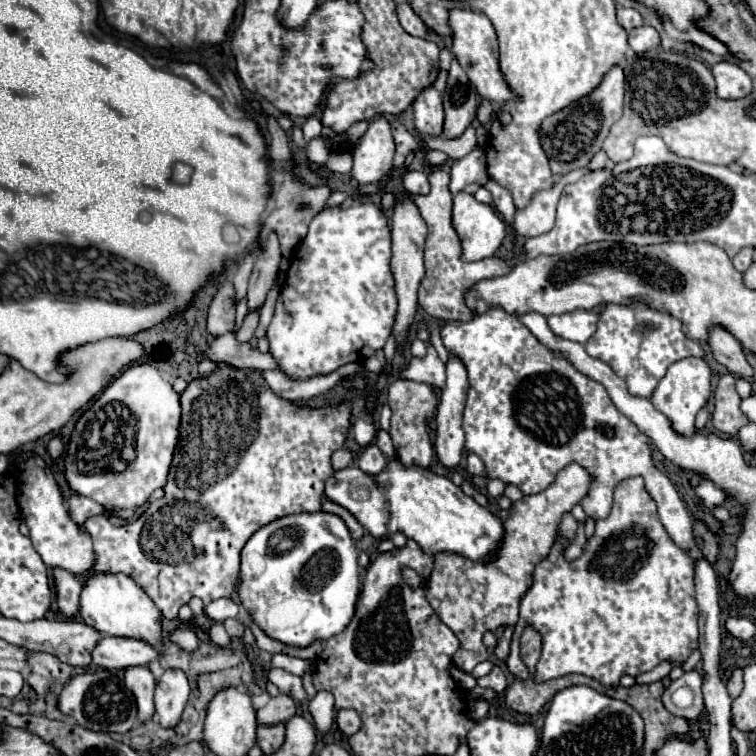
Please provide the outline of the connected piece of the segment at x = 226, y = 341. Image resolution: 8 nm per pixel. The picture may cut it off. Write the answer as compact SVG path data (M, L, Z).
M232 333L214 339L208 345L208 349L198 355L198 361L204 359L210 359L214 363L230 363L234 367L244 369L274 369L274 359L270 359L270 353L260 353L258 349L252 349L248 343L238 343Z

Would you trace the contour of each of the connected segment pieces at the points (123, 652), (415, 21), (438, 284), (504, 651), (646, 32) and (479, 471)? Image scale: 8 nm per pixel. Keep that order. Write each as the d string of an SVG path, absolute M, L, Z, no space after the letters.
M102 635L92 651L92 663L102 669L126 669L126 667L148 666L158 681L163 674L159 666L160 653L156 647L136 639L118 639Z
M402 3L398 5L398 17L400 17L400 25L414 37L426 37L428 27L424 25L424 21L414 13L414 9L410 7L410 3Z
M432 169L428 175L428 181L432 185L428 195L414 195L414 203L418 203L418 209L422 217L428 223L428 237L424 247L424 263L426 263L426 277L422 279L422 287L418 291L418 303L420 307L438 319L446 321L470 321L474 317L474 311L464 303L464 293L470 291L478 281L502 277L510 271L504 259L500 257L486 257L474 263L462 261L462 245L460 237L452 227L452 193L448 189L448 173L442 169Z
M506 627L504 633L502 633L502 637L498 639L498 645L496 645L496 649L494 649L494 655L496 655L500 661L506 661L508 655L510 655L510 637L512 637L512 631L514 631L514 627Z
M642 25L642 27L634 29L634 31L630 31L628 43L636 53L646 53L646 51L656 49L660 45L660 35L658 35L658 31L654 27Z
M468 455L468 473L470 473L472 477L474 477L474 475L486 477L484 463L482 463L482 459L478 459L478 455Z

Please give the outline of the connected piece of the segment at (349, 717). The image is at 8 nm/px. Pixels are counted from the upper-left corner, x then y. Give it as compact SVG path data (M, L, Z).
M340 709L338 715L336 715L336 723L338 723L338 729L346 737L358 733L360 725L362 725L362 721L360 721L360 717L358 717L358 713L354 709Z

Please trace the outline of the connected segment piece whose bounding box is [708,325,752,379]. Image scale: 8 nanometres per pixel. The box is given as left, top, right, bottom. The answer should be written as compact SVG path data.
M714 325L708 329L708 345L718 363L722 363L730 373L738 377L752 377L752 367L748 365L742 345L734 339L730 331L726 331L720 325Z

